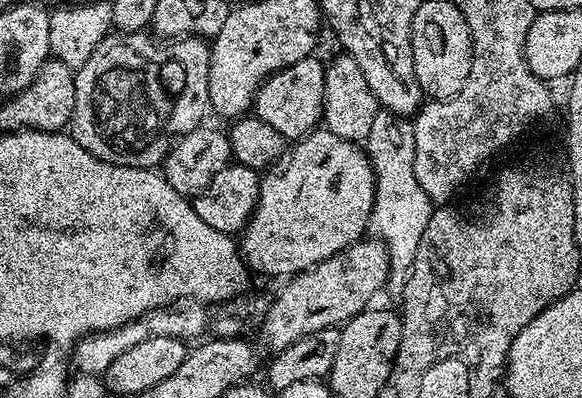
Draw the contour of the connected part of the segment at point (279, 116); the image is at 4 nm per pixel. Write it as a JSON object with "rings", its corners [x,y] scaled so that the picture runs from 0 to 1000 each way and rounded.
{"rings":[[[531,143],[469,183],[440,231],[438,294],[474,324],[490,354],[514,354],[545,327],[557,286],[557,171],[555,156]]]}

